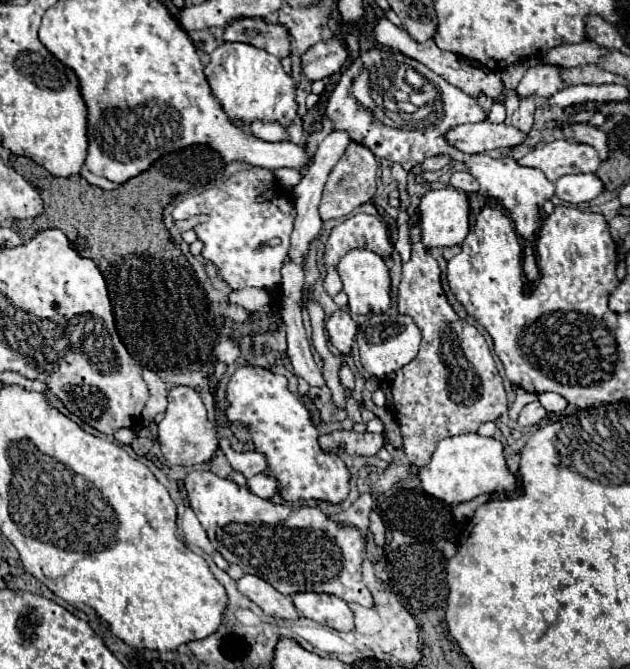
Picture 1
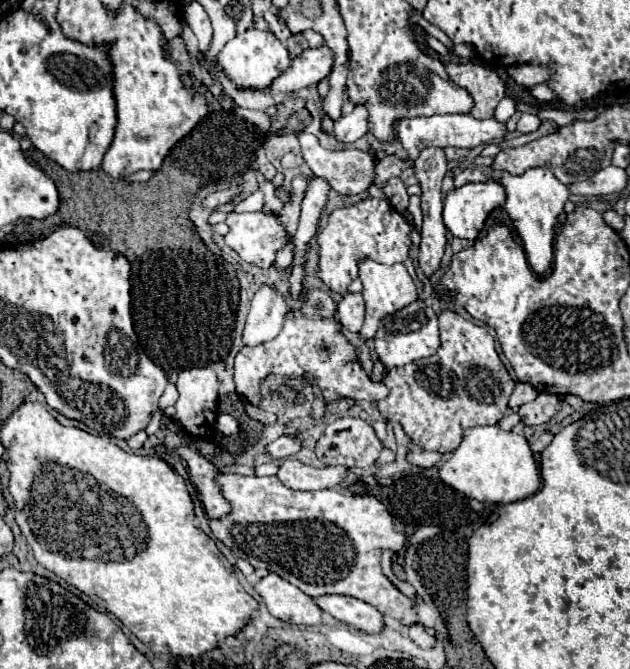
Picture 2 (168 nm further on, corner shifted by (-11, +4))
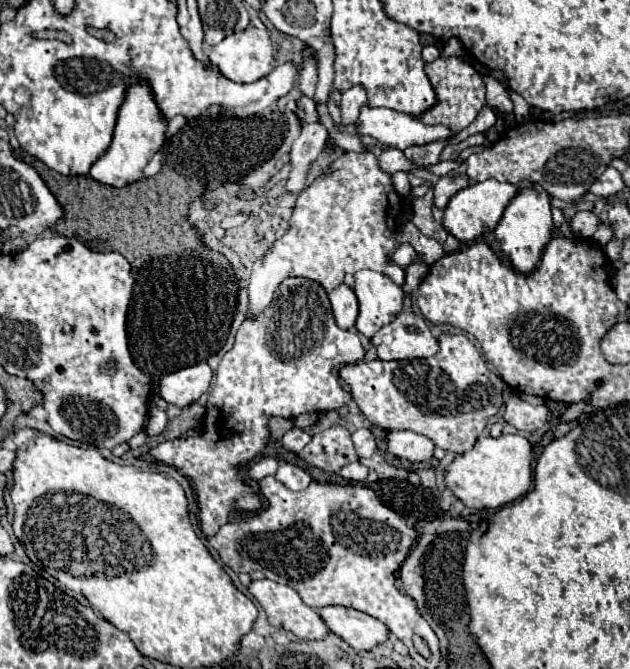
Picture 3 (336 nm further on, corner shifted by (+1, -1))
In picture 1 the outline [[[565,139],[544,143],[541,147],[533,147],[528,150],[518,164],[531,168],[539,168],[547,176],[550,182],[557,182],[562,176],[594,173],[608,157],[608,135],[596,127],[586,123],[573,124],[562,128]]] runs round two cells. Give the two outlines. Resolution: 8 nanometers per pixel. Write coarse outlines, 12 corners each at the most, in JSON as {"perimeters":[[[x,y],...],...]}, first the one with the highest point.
{"perimeters":[[[586,123],[562,128],[566,140],[593,146],[608,157],[608,135]],[[559,139],[528,151],[518,164],[539,168],[554,183],[594,173],[593,146]]]}

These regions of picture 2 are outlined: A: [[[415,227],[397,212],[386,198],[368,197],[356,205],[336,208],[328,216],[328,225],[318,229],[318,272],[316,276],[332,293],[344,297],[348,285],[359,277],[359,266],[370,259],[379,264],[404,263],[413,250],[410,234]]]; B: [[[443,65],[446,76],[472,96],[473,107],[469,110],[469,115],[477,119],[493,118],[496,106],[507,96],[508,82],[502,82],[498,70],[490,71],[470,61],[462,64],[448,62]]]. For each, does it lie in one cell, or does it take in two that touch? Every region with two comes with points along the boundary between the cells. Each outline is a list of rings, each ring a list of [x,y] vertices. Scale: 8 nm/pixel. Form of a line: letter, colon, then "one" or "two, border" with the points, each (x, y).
A: one
B: one

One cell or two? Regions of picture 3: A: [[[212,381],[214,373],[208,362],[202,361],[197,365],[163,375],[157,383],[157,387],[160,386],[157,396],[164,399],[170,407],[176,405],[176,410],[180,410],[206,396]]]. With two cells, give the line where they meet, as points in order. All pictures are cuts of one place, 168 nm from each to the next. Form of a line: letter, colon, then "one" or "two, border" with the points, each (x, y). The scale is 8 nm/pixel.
A: one

